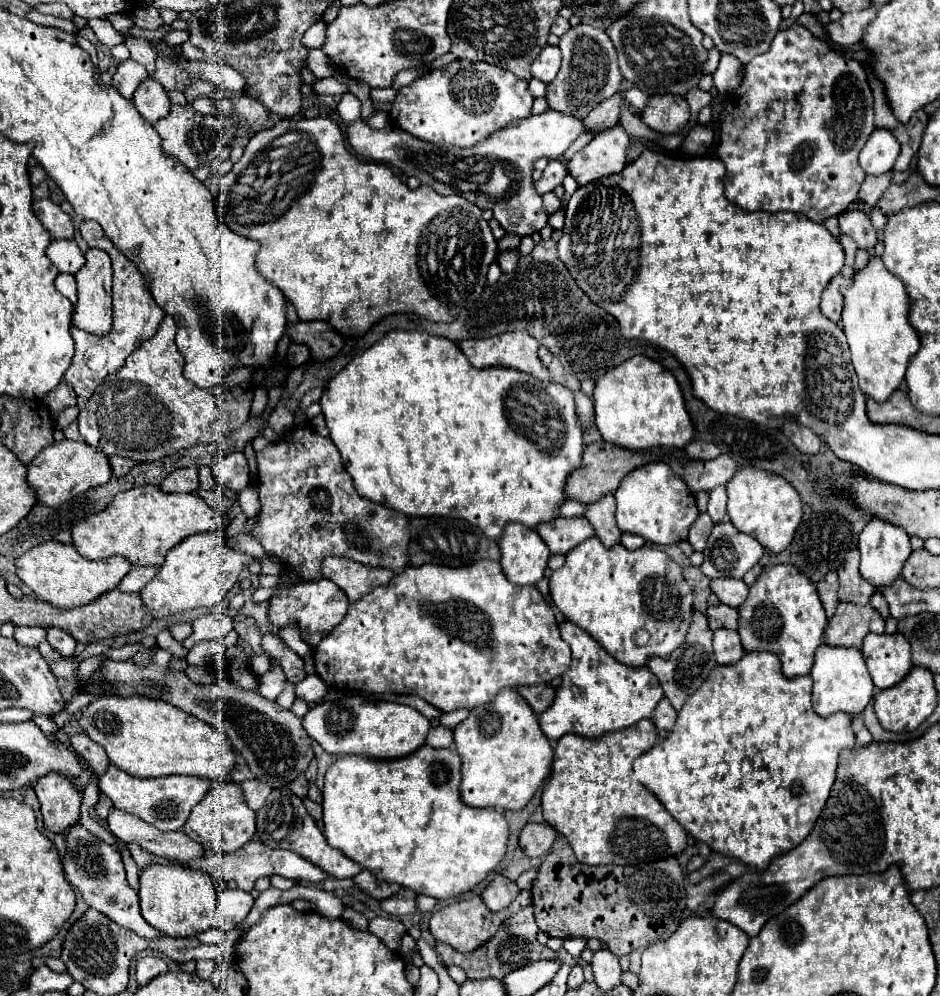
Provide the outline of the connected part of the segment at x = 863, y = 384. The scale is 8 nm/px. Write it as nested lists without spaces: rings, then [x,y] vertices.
[[[874,256],[862,272],[854,274],[854,286],[844,290],[844,300],[842,328],[860,378],[860,390],[876,402],[886,402],[904,380],[908,362],[920,348],[920,338],[908,322],[908,294],[904,284]]]

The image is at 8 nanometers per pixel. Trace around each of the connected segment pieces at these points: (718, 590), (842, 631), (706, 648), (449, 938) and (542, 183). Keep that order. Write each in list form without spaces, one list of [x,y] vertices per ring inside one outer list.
[[[724,578],[724,580],[710,580],[712,592],[720,598],[720,602],[738,608],[740,604],[744,604],[746,596],[748,596],[748,586],[742,580],[736,578]]]
[[[840,602],[836,614],[828,620],[824,642],[830,646],[860,648],[868,632],[884,634],[884,626],[886,622],[870,604],[856,606],[850,602]]]
[[[694,612],[684,646],[680,646],[680,650],[674,650],[672,658],[668,658],[668,662],[664,662],[662,658],[650,658],[650,662],[648,662],[650,672],[656,674],[656,678],[660,680],[660,684],[664,688],[664,696],[670,700],[670,704],[676,710],[680,710],[684,706],[686,698],[690,694],[694,694],[704,684],[704,680],[708,678],[712,668],[716,666],[714,652],[712,652],[712,636],[714,636],[714,632],[710,630],[706,616],[700,612]]]
[[[522,890],[522,894],[516,898],[516,902],[514,902],[512,906],[508,906],[508,910],[502,910],[500,914],[492,914],[492,912],[484,906],[482,898],[480,898],[480,896],[474,896],[472,900],[462,900],[462,902],[456,902],[456,904],[446,906],[446,908],[442,908],[442,910],[432,912],[428,928],[430,928],[430,934],[434,936],[436,942],[444,942],[444,944],[452,946],[454,950],[466,954],[466,952],[474,952],[474,950],[480,948],[484,942],[488,942],[488,940],[498,932],[498,928],[500,928],[500,924],[504,922],[504,918],[516,914],[518,910],[522,910],[522,908],[526,908],[526,906],[530,906],[530,904],[532,904],[530,892],[528,892],[528,890]]]
[[[552,160],[552,162],[546,166],[546,170],[544,170],[542,180],[536,182],[536,190],[538,190],[540,194],[552,192],[556,186],[562,184],[564,176],[566,176],[566,166],[564,166],[560,160]]]

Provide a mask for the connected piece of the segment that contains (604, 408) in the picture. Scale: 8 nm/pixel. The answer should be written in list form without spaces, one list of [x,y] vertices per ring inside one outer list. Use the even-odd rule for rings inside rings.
[[[632,356],[598,376],[592,398],[598,432],[606,442],[616,446],[628,450],[650,450],[656,446],[682,450],[694,438],[676,378],[648,356]]]

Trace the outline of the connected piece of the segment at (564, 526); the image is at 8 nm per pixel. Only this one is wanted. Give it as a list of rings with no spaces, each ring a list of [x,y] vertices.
[[[584,516],[556,518],[556,522],[546,522],[536,530],[544,538],[552,554],[566,554],[586,538],[594,536],[594,528]]]

